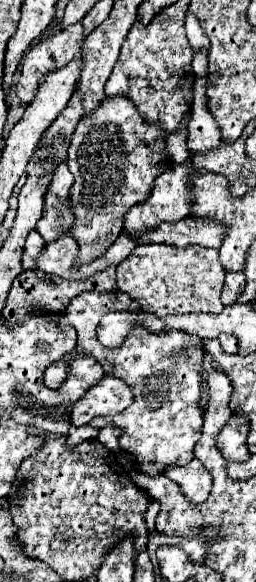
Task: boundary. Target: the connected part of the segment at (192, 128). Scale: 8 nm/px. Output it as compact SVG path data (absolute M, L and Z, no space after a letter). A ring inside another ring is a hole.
M197 78L193 84L195 98L191 106L191 120L187 126L187 148L191 152L207 152L217 148L217 144L221 142L221 128L217 128L217 120L213 120L213 114L209 112L207 88L209 78Z

